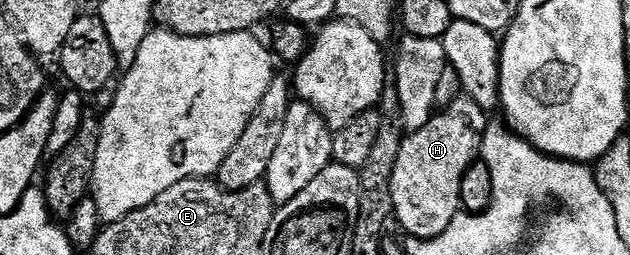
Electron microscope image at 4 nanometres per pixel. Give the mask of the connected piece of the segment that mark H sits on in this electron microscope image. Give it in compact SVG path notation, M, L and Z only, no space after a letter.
M462 95L453 100L447 108L434 114L427 125L410 132L404 138L391 179L391 195L394 218L396 222L399 221L408 236L421 239L435 238L449 227L449 223L460 212L463 177L480 154L488 122L487 112L481 106L476 105L473 99Z

